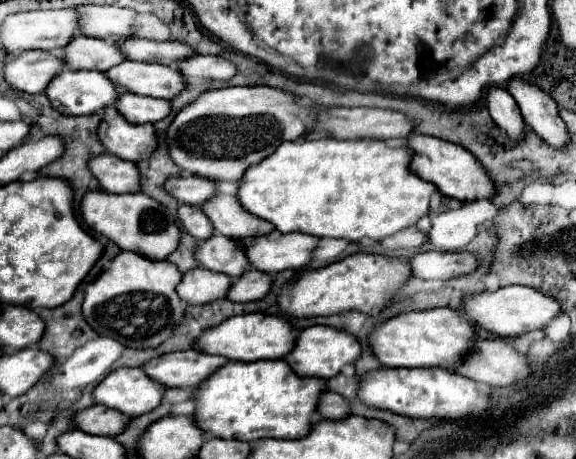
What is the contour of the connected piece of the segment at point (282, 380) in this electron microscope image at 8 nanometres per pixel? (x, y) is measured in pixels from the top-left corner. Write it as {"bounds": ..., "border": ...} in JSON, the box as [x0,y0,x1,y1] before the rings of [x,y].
{"bounds":[193,359,323,443],"border":[[[283,359],[253,363],[235,361],[219,367],[199,385],[193,419],[203,433],[219,439],[239,439],[247,443],[263,437],[297,439],[311,431],[313,415],[323,391],[323,379],[301,379]]]}

